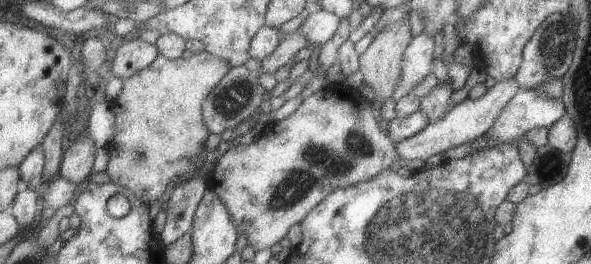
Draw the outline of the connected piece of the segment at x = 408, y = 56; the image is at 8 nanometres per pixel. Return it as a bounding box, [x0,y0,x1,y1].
[390,31,435,102]

